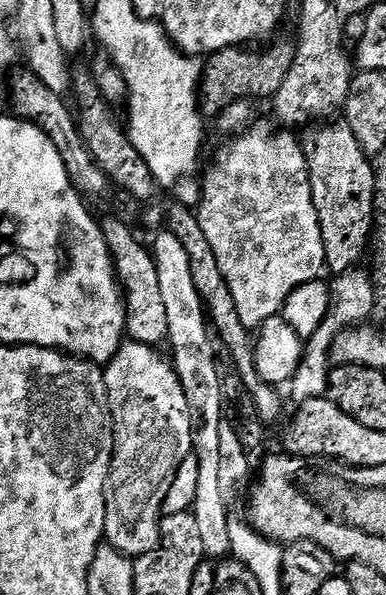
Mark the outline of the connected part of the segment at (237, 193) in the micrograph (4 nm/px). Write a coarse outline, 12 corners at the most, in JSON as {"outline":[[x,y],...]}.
{"outline":[[253,123],[216,152],[200,225],[238,318],[325,271],[304,144]]}

